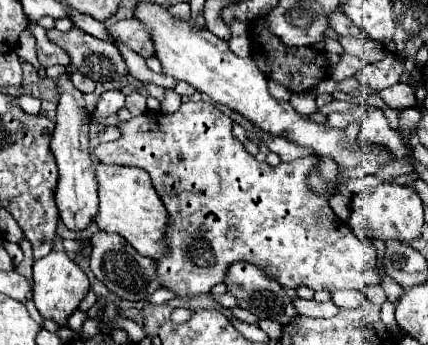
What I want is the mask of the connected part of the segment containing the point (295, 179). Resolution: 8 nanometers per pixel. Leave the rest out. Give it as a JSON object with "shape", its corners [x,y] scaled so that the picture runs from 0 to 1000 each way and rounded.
{"shape":[[[304,270],[294,281],[294,316],[308,328],[308,333],[327,333],[327,339],[308,339],[304,351],[280,351],[276,374],[285,380],[285,397],[276,409],[262,409],[262,414],[234,414],[224,426],[224,455],[248,472],[248,478],[304,478],[304,484],[327,484],[336,490],[350,513],[355,513],[355,536],[369,559],[369,571],[379,577],[383,600],[393,606],[397,617],[397,652],[393,652],[393,670],[388,670],[388,693],[393,693],[393,733],[364,757],[369,768],[369,803],[374,803],[374,820],[379,832],[393,832],[402,843],[411,843],[416,861],[444,861],[444,855],[472,855],[472,849],[491,849],[491,838],[505,826],[505,820],[519,820],[523,803],[528,803],[528,786],[542,762],[551,757],[575,757],[575,762],[593,762],[598,774],[607,774],[626,803],[645,809],[659,832],[682,832],[682,838],[696,838],[696,832],[724,832],[734,843],[790,843],[790,838],[836,838],[836,843],[850,843],[855,832],[864,826],[888,826],[888,797],[879,786],[879,722],[860,704],[860,699],[846,699],[841,687],[832,687],[818,658],[808,658],[785,623],[780,612],[771,606],[766,594],[766,571],[757,565],[738,565],[734,554],[720,548],[715,536],[715,519],[720,507],[738,490],[738,472],[743,461],[734,449],[724,455],[706,455],[706,461],[692,461],[682,472],[654,472],[645,484],[631,484],[626,472],[603,472],[584,443],[570,438],[570,420],[561,409],[551,409],[542,397],[542,345],[533,333],[523,333],[519,322],[509,322],[500,304],[481,299],[481,293],[439,293],[430,299],[407,333],[379,333],[379,328],[355,328],[346,322],[341,333],[332,333],[346,310],[341,310],[341,287],[327,275],[327,270]]]}

